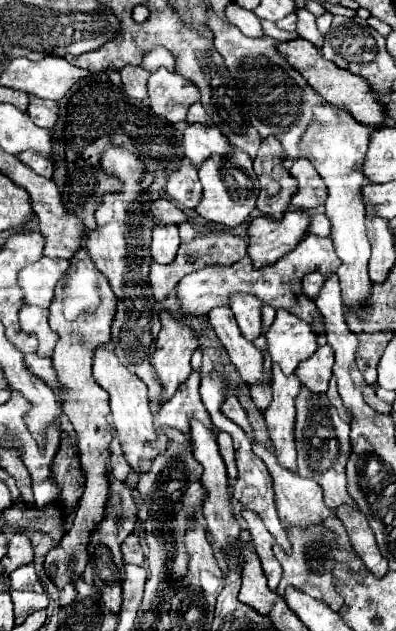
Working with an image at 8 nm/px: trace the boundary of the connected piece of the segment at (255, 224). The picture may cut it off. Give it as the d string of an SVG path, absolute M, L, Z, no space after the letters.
M287 212L281 220L255 218L249 222L247 254L255 268L269 266L291 252L307 234L309 212Z

